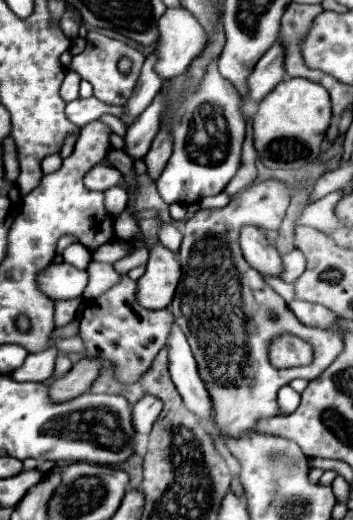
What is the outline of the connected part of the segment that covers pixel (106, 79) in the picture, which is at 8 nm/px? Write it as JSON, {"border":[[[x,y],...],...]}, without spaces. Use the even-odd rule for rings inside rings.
{"border":[[[99,29],[98,31],[90,31],[88,33],[88,43],[86,43],[86,49],[72,57],[72,63],[70,63],[70,71],[76,71],[82,79],[86,79],[88,83],[92,83],[94,87],[94,97],[108,103],[108,105],[124,105],[138,81],[138,75],[140,75],[140,69],[144,65],[144,55],[132,47],[128,47],[125,43],[125,38],[128,38],[118,31],[112,31],[112,29]],[[122,57],[128,57],[132,61],[132,67],[130,67],[130,73],[124,75],[120,69],[118,69],[118,61]]]}

